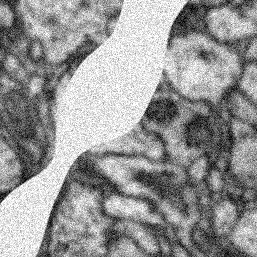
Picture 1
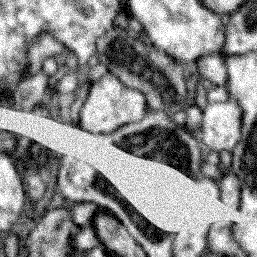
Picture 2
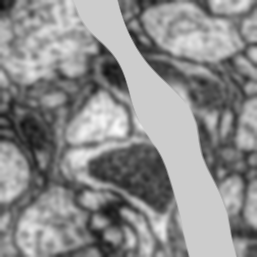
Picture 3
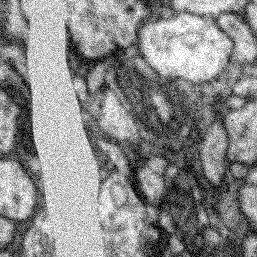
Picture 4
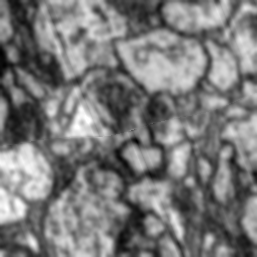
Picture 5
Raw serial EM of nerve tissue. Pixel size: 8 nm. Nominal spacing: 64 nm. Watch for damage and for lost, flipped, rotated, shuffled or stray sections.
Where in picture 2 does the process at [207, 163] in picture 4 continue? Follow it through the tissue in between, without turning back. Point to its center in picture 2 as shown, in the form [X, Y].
[192, 236]

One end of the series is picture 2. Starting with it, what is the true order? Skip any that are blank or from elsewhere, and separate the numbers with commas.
2, 3, 1, 5, 4

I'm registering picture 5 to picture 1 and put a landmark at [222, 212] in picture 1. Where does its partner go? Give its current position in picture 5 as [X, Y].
[219, 196]

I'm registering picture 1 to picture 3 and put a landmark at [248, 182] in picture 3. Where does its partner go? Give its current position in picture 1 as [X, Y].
[238, 212]

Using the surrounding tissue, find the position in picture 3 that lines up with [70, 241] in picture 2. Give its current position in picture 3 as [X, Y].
[73, 223]

